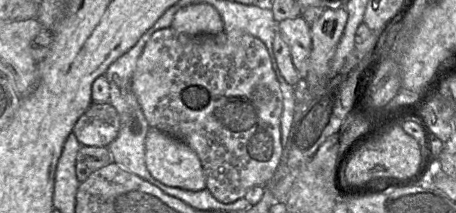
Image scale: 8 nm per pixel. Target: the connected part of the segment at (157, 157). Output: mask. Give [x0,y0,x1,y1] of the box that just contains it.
[145,127,206,191]

